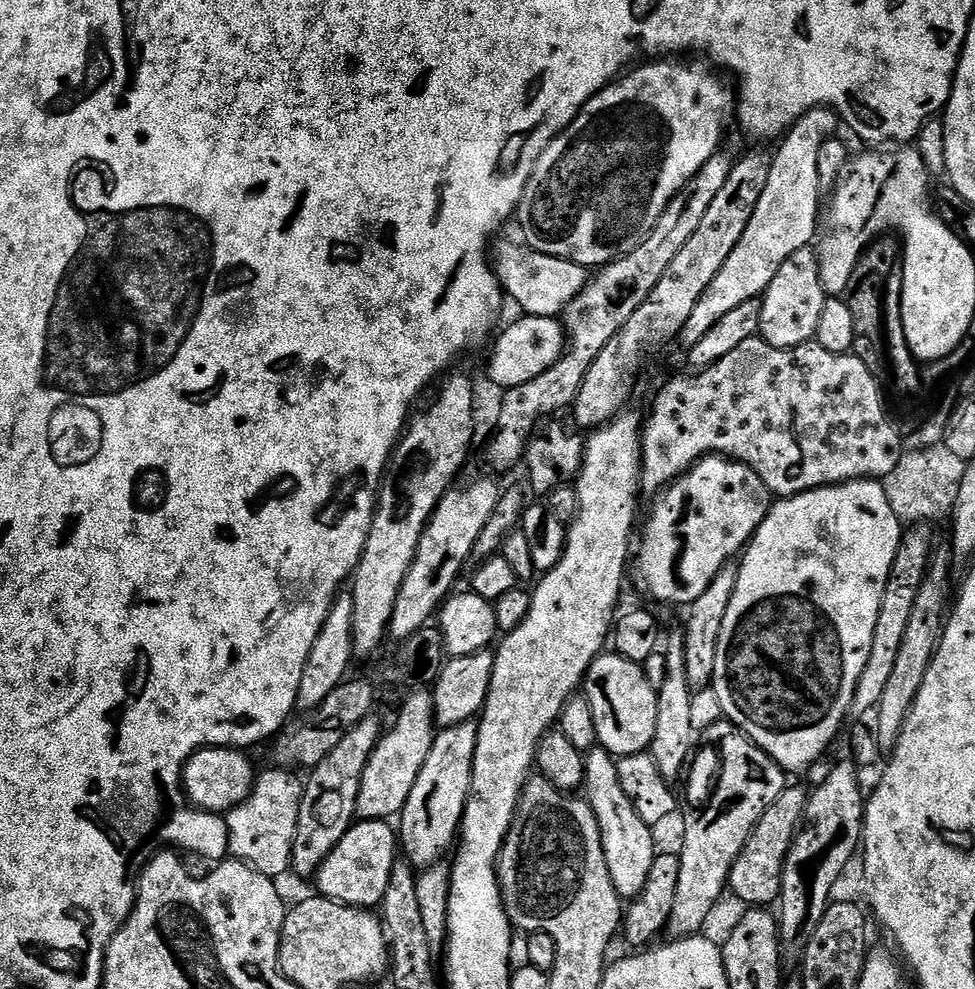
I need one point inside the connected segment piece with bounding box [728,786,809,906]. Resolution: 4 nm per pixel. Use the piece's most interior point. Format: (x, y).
(756, 877)

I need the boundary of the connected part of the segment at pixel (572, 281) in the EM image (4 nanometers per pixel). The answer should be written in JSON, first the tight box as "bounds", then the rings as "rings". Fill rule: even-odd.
{"bounds":[494,242,590,317],"rings":[[[523,242],[495,245],[494,271],[507,299],[509,296],[521,308],[519,311],[529,316],[559,317],[590,279],[589,269],[582,265],[535,252]]]}

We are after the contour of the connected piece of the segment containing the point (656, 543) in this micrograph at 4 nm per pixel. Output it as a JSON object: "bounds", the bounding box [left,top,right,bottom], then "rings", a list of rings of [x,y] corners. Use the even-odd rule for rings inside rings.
{"bounds":[634,456,770,606],"rings":[[[706,456],[696,461],[679,480],[668,485],[659,497],[656,509],[644,528],[644,541],[640,544],[640,557],[635,557],[634,568],[644,583],[644,588],[656,600],[664,604],[684,604],[691,606],[694,601],[714,582],[714,578],[729,563],[732,555],[743,553],[746,545],[762,526],[770,507],[770,493],[744,464],[730,460],[727,456]],[[676,504],[688,504],[684,508],[684,517],[676,528]]]}

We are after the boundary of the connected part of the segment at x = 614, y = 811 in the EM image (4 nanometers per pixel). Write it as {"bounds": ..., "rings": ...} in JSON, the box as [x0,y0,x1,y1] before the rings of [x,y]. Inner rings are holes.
{"bounds":[583,746,656,901],"rings":[[[597,746],[585,755],[583,791],[598,822],[610,882],[614,884],[614,890],[621,901],[635,901],[646,886],[646,878],[650,878],[650,870],[656,865],[656,840],[652,837],[653,829],[646,822],[642,822],[642,818],[638,818],[638,812],[626,798],[622,782],[618,782],[616,760],[605,748]]]}

